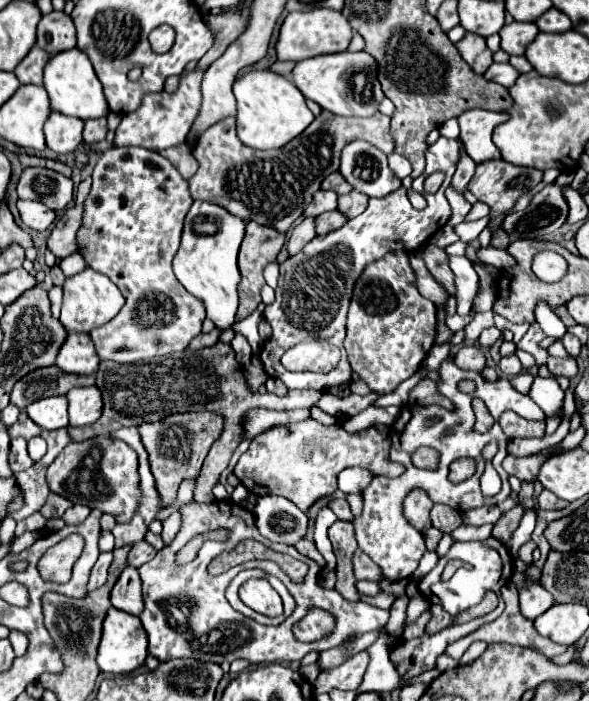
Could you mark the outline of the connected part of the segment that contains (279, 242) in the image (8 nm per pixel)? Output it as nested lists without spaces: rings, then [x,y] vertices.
[[[255,221],[247,223],[244,241],[238,253],[238,267],[242,273],[242,281],[238,287],[238,319],[248,317],[262,301],[260,287],[266,283],[262,277],[262,269],[268,263],[276,261],[284,241],[286,237],[272,227],[260,225]]]

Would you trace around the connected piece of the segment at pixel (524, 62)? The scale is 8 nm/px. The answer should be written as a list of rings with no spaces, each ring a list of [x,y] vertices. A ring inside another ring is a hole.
[[[512,55],[508,63],[510,63],[518,73],[528,73],[528,71],[532,71],[532,65],[528,63],[528,59],[526,59],[524,55]]]

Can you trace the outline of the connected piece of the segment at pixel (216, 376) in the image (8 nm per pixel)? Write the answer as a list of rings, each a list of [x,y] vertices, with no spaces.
[[[216,343],[212,347],[200,351],[182,351],[180,355],[168,355],[150,361],[136,361],[136,363],[114,363],[114,361],[100,361],[96,371],[96,387],[104,397],[104,411],[102,417],[94,423],[100,427],[100,435],[110,435],[120,427],[142,425],[150,421],[160,421],[172,413],[184,411],[212,411],[224,417],[224,431],[214,441],[208,457],[204,459],[204,467],[196,479],[194,487],[194,501],[196,503],[210,503],[214,501],[212,487],[218,483],[220,473],[228,467],[228,461],[242,441],[242,417],[252,407],[266,407],[266,409],[296,409],[304,407],[310,409],[322,397],[320,391],[304,389],[304,391],[288,391],[288,395],[278,397],[272,393],[252,393],[246,387],[244,367],[236,361],[236,355],[230,345]]]

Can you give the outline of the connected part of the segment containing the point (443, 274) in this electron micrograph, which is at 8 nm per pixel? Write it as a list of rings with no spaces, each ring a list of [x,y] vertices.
[[[426,243],[422,251],[422,257],[426,261],[426,267],[430,271],[430,275],[444,287],[444,291],[448,293],[448,297],[452,297],[456,293],[454,287],[454,273],[448,265],[448,253],[440,247],[436,247],[434,243]]]

